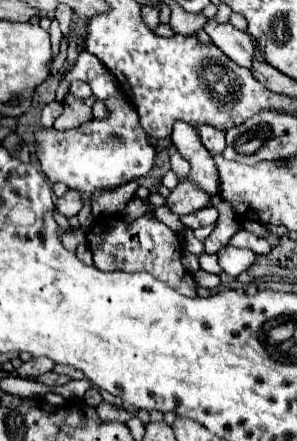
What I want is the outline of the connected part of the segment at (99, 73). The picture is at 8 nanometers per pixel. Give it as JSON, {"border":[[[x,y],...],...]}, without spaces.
{"border":[[[86,50],[80,52],[76,66],[64,75],[64,80],[68,83],[74,80],[88,82],[98,100],[106,100],[106,98],[118,94],[118,86],[116,86],[114,76],[110,76],[110,72],[98,62],[98,58],[94,58]]]}

